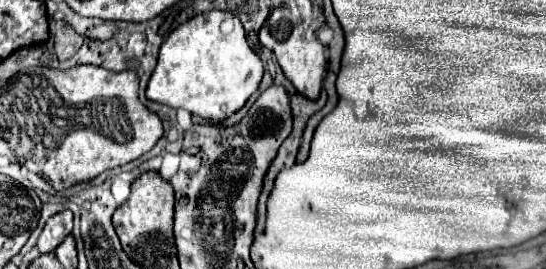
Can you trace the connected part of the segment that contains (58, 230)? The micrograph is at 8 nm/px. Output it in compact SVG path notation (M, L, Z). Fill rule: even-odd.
M63 210L63 212L51 216L39 236L39 242L37 242L39 252L53 252L63 242L63 238L71 232L71 228L73 228L71 210Z

